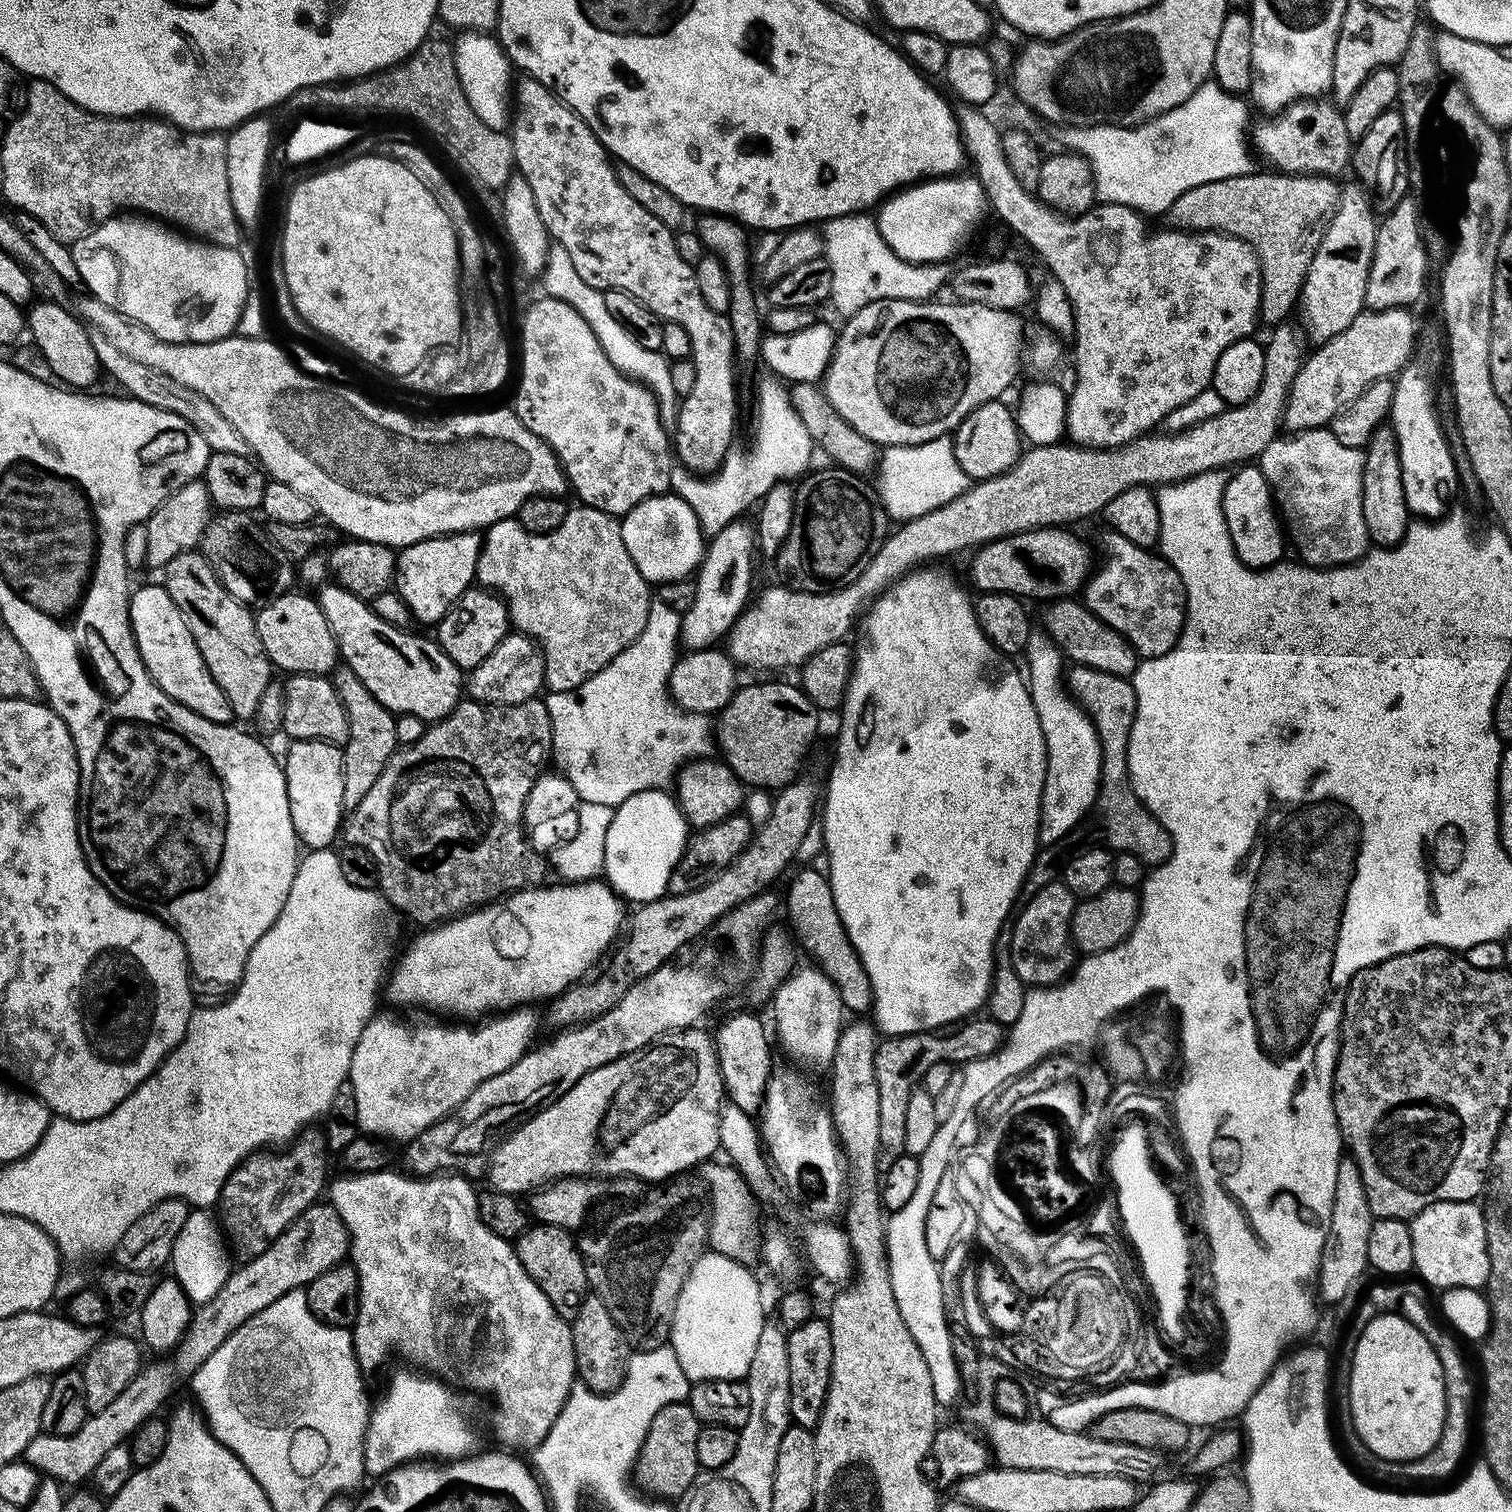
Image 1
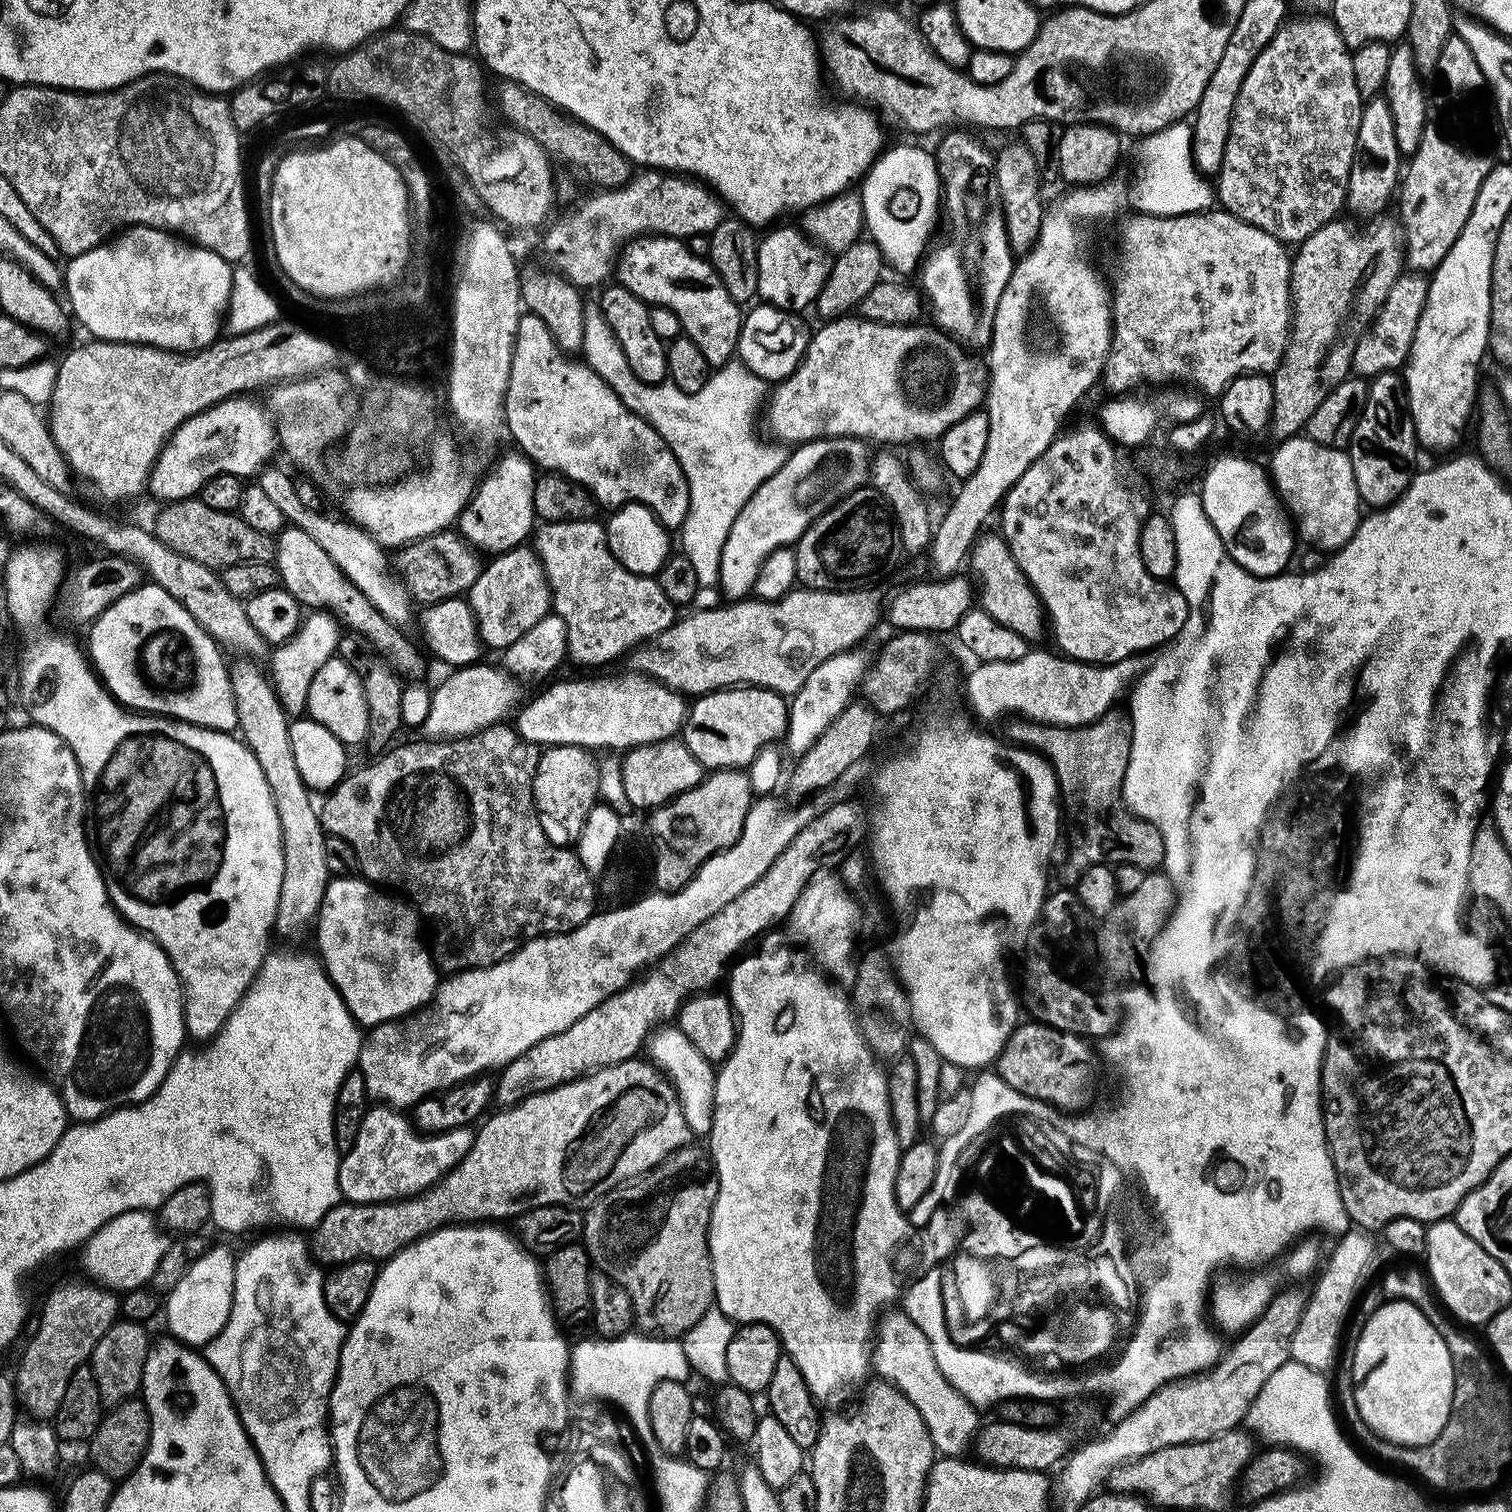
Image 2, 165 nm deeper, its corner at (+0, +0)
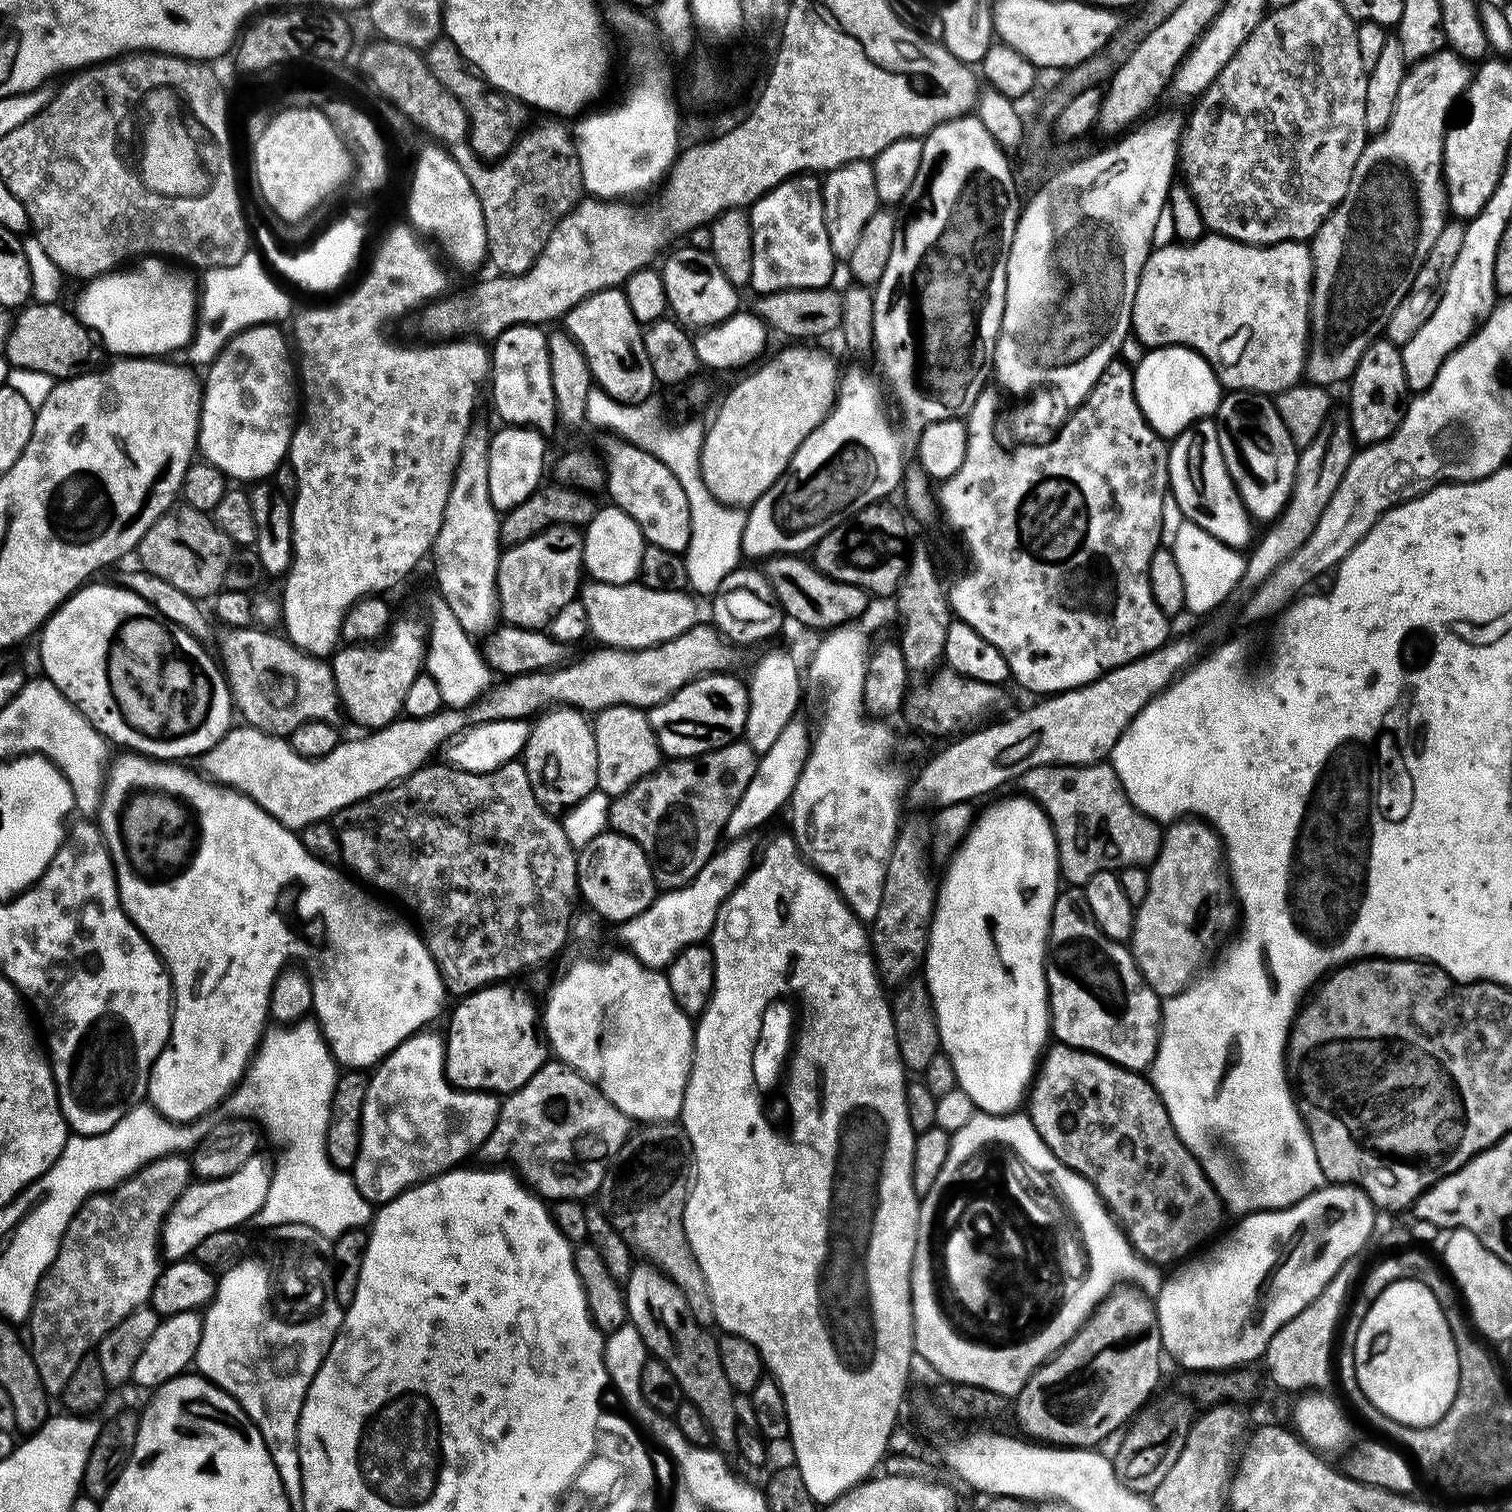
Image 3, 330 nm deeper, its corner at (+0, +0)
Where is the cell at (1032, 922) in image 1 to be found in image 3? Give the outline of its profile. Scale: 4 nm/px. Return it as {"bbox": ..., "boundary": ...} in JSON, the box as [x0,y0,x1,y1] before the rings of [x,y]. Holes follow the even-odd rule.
{"bbox":[1044,886,1161,1073],"boundary":[[[1068,886],[1056,893],[1056,901],[1052,907],[1052,921],[1048,927],[1048,946],[1044,958],[1044,977],[1048,983],[1050,1032],[1059,1043],[1071,1048],[1077,1048],[1083,1052],[1092,1052],[1095,1056],[1106,1058],[1111,1064],[1116,1064],[1119,1068],[1129,1068],[1131,1072],[1143,1073],[1145,1070],[1151,1069],[1156,1057],[1156,1051],[1158,1050],[1158,1042],[1160,1041],[1161,997],[1157,996],[1155,990],[1142,978],[1142,974],[1136,965],[1136,959],[1132,957],[1131,951],[1121,941],[1112,940],[1106,934],[1102,934],[1098,922],[1094,922],[1094,914],[1090,914],[1090,902],[1086,902],[1086,894],[1083,887]]]}

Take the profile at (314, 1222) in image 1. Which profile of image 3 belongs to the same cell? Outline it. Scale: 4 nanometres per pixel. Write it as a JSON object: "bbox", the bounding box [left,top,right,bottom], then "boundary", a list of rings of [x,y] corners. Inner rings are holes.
{"bbox":[478,1062,633,1201],"boundary":[[[549,1062],[540,1067],[538,1074],[534,1074],[526,1086],[503,1097],[498,1122],[478,1150],[478,1156],[492,1166],[504,1162],[500,1160],[509,1160],[513,1164],[509,1165],[525,1185],[545,1201],[583,1201],[584,1196],[591,1192],[592,1195],[599,1193],[600,1183],[609,1175],[608,1167],[612,1159],[620,1156],[622,1146],[628,1141],[633,1128],[630,1117],[622,1114],[622,1110],[618,1110],[618,1106],[604,1097],[581,1072],[575,1072],[567,1064]]]}

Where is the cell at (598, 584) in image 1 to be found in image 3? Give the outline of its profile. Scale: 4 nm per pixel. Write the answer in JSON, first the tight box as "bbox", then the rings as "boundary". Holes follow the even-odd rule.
{"bbox":[582,582,698,648],"boundary":[[[588,582],[582,588],[582,603],[588,619],[591,639],[610,648],[653,648],[655,644],[678,638],[698,623],[696,604],[687,591],[650,590],[639,582],[631,584],[597,584]]]}

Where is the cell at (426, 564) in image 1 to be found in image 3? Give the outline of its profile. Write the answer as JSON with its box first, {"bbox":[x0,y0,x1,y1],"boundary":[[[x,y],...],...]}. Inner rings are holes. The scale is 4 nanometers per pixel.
{"bbox":[488,426,546,510],"boundary":[[[504,426],[501,427],[501,432],[494,435],[491,435],[489,437],[488,441],[488,481],[490,482],[490,502],[492,505],[497,508],[498,510],[507,510],[510,508],[513,508],[514,506],[518,506],[522,502],[526,502],[526,498],[530,498],[535,494],[537,488],[541,487],[542,481],[540,480],[543,478],[543,476],[546,476],[546,444],[544,442],[545,437],[543,436],[543,433],[538,432],[536,429],[533,429],[528,426]]]}

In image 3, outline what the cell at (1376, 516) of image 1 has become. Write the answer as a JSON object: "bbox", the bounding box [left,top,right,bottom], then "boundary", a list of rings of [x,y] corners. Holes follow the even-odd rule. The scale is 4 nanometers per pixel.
{"bbox":[1348,338,1410,446],"boundary":[[[1386,338],[1377,339],[1371,346],[1364,351],[1358,366],[1353,370],[1350,377],[1352,389],[1348,392],[1348,421],[1352,427],[1352,438],[1357,445],[1367,446],[1377,444],[1394,434],[1404,417],[1404,409],[1410,399],[1410,389],[1404,363],[1400,357],[1401,349],[1397,345],[1390,343]]]}

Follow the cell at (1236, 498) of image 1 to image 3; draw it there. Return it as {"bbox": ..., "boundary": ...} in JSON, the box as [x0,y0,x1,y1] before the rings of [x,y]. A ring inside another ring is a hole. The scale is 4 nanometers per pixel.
{"bbox":[1168,419,1254,550],"boundary":[[[1215,419],[1197,420],[1171,441],[1168,450],[1168,488],[1171,499],[1172,496],[1176,499],[1176,504],[1184,515],[1181,517],[1187,523],[1206,530],[1228,548],[1244,550],[1253,543],[1254,521],[1244,507],[1244,500],[1240,497],[1231,474],[1226,470],[1222,446],[1218,446]]]}

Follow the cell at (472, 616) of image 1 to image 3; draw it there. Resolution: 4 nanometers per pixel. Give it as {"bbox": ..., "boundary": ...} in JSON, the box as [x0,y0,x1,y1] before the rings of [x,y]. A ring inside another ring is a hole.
{"bbox":[496,524,584,629],"boundary":[[[553,524],[526,542],[505,547],[496,571],[498,596],[503,601],[498,608],[499,615],[519,628],[543,629],[562,606],[577,599],[582,588],[583,567],[584,533],[570,524]]]}

